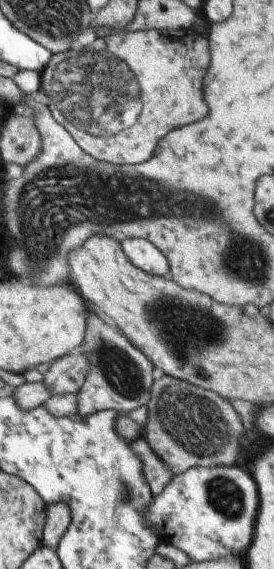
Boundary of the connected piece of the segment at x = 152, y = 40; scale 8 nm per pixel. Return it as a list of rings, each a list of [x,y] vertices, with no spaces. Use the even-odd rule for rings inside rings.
[[[150,29],[112,33],[104,37],[97,37],[92,44],[84,46],[78,53],[69,49],[66,52],[53,54],[50,62],[48,62],[48,66],[41,71],[41,90],[51,99],[49,110],[56,122],[64,125],[64,128],[72,135],[72,138],[86,154],[90,154],[97,161],[118,166],[140,164],[146,162],[154,154],[160,138],[164,138],[170,130],[186,126],[186,124],[192,124],[192,122],[198,122],[200,118],[206,116],[208,108],[206,108],[206,104],[202,100],[202,82],[204,82],[204,76],[208,74],[208,66],[210,66],[210,46],[208,46],[208,43],[209,38],[198,34],[195,30],[178,34]]]

